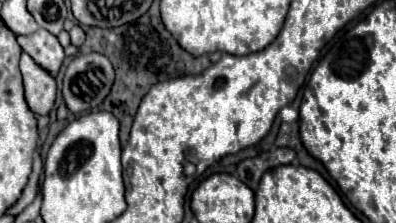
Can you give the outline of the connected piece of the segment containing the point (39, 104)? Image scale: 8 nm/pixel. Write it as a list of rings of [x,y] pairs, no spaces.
[[[25,52],[21,54],[19,68],[23,74],[23,88],[25,88],[25,100],[29,110],[39,116],[47,116],[57,98],[55,80],[43,68],[39,68]]]

